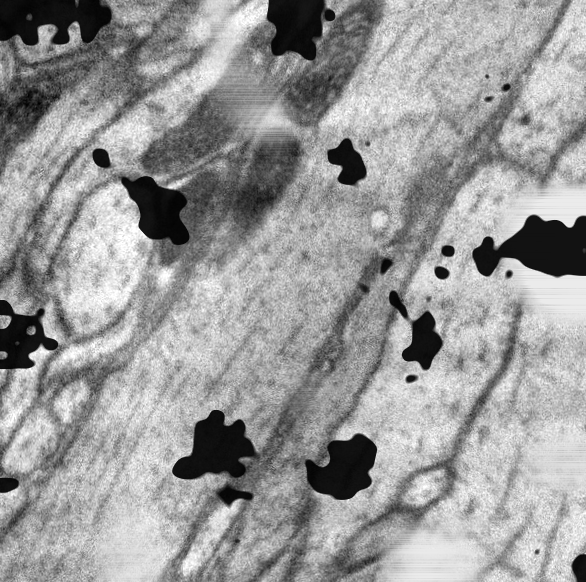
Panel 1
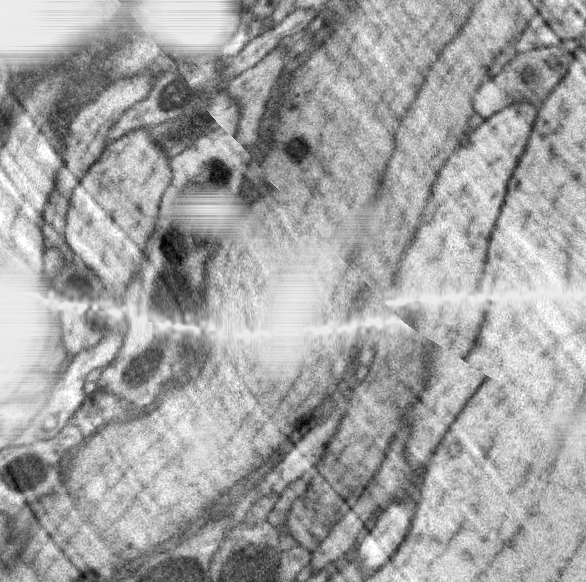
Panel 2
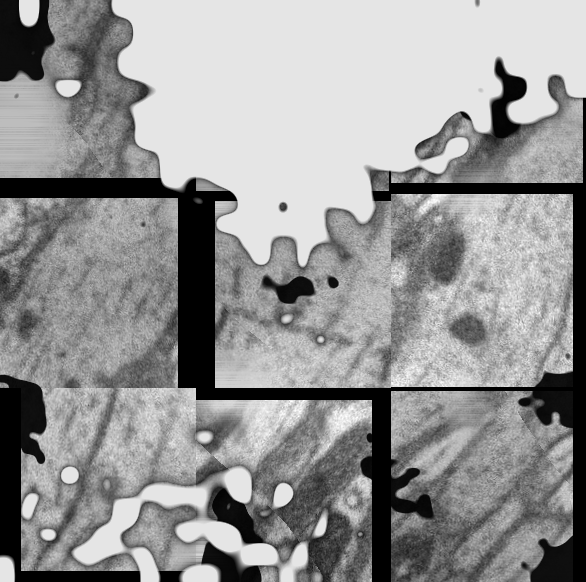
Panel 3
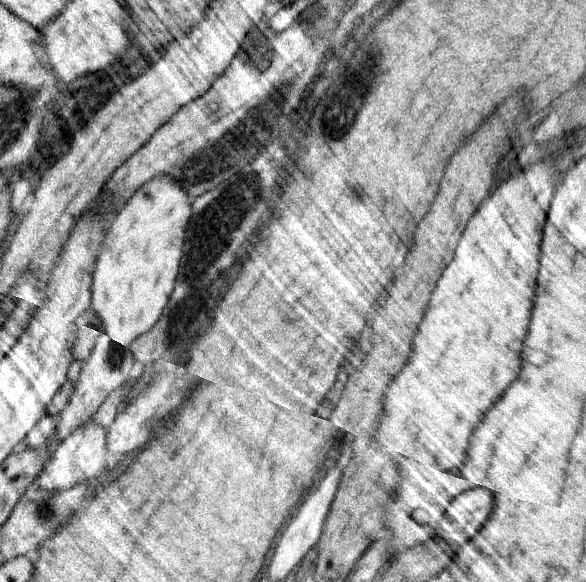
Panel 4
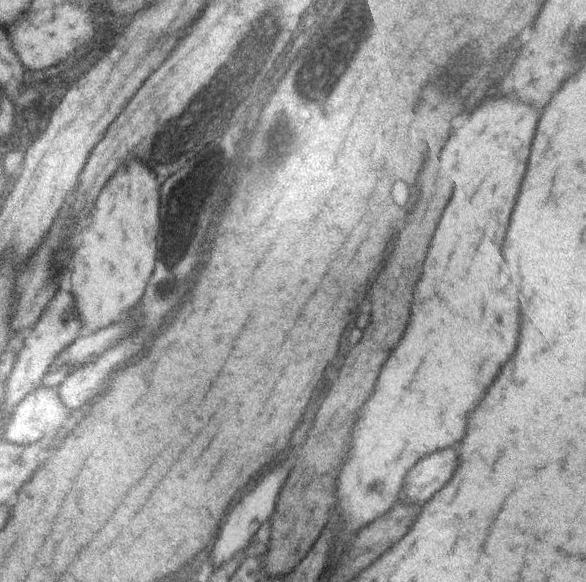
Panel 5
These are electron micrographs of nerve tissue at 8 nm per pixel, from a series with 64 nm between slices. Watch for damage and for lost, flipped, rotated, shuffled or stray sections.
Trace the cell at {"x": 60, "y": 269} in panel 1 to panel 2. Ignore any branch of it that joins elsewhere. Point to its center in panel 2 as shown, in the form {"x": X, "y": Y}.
{"x": 115, "y": 208}

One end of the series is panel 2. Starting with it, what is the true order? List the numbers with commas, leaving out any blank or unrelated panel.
2, 3, 4, 5, 1

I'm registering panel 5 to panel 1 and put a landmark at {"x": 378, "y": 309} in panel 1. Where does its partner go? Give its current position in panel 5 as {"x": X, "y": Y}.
{"x": 403, "y": 275}

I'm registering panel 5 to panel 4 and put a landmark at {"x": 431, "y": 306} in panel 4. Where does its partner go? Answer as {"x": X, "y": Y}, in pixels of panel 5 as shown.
{"x": 430, "y": 264}

